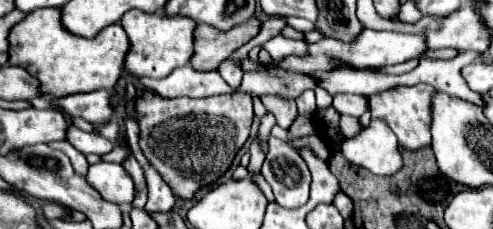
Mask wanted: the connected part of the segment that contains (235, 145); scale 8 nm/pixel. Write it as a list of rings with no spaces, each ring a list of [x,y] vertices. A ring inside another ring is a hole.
[[[144,91],[136,97],[134,111],[136,111],[138,127],[140,127],[138,145],[144,153],[144,157],[160,173],[160,177],[168,183],[168,187],[174,191],[174,195],[178,195],[182,201],[190,201],[200,187],[212,185],[228,171],[228,167],[234,161],[234,155],[248,139],[250,125],[254,119],[252,97],[246,93],[232,93],[232,95],[226,93],[226,95],[204,97],[204,99],[190,99],[190,97],[166,99],[158,93]]]

